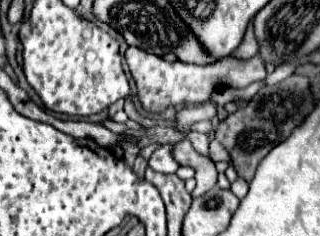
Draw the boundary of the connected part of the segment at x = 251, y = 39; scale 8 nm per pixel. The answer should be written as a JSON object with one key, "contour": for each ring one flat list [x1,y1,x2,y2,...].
{"contour":[[254,22,248,24,248,30,246,30,246,36,244,36,242,44,230,54,232,58,236,58,236,60,250,60,250,58,254,58,258,54,258,40,254,36,254,26,252,24]]}

